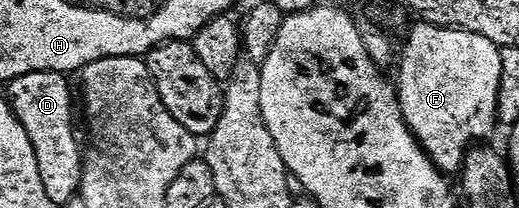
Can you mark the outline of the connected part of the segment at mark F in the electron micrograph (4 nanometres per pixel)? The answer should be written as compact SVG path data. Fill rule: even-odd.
M420 21L405 41L398 55L400 83L398 94L404 119L413 135L420 141L428 158L441 173L459 172L464 158L473 146L488 141L498 128L498 89L502 81L502 57L500 48L486 37L473 31L462 31L458 27L437 27L436 24Z

